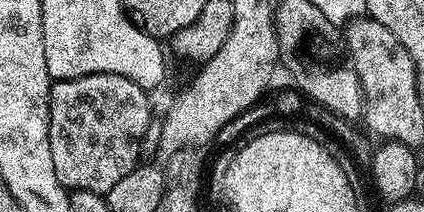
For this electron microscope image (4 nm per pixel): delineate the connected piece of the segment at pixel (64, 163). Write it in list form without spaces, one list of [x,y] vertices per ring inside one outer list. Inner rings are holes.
[[[85,75],[79,79],[60,79],[50,88],[50,148],[52,165],[60,185],[70,191],[91,191],[105,195],[130,171],[138,159],[138,138],[151,126],[150,99],[147,88],[136,85],[123,75]]]

